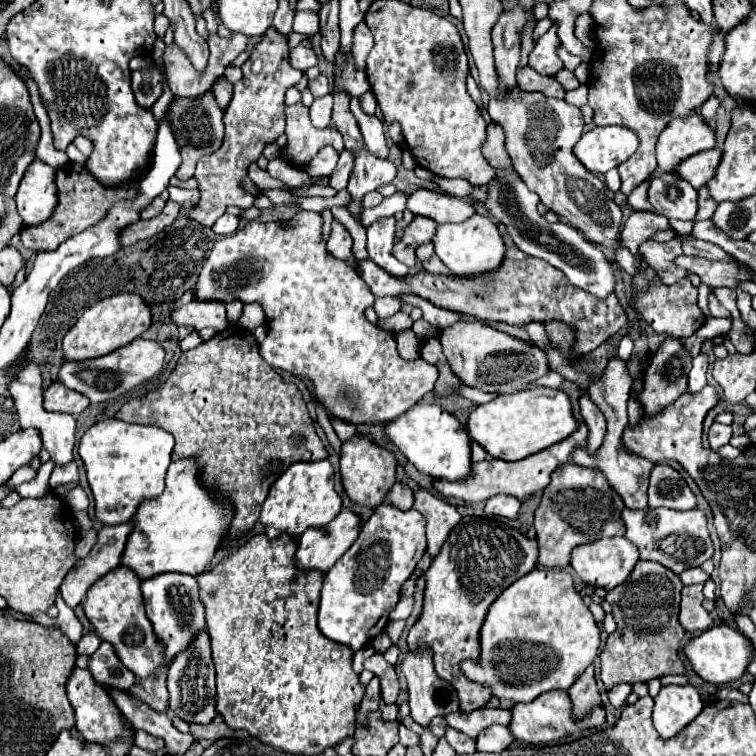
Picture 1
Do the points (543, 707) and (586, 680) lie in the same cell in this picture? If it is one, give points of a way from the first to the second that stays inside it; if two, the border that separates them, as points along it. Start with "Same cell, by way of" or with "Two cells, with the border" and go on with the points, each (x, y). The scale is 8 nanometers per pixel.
Two cells, with the border (567, 691), (569, 701), (571, 701), (571, 717), (575, 721), (583, 720), (585, 717), (588, 717), (591, 711), (603, 707)

